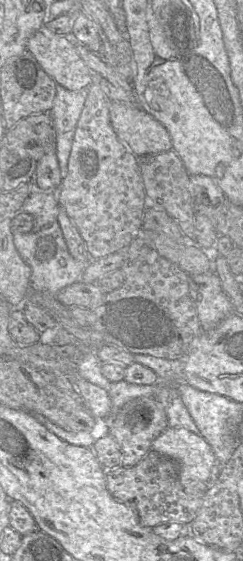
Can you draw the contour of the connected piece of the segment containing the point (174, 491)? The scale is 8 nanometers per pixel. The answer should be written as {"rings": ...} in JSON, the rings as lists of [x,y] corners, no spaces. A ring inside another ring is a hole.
{"rings":[[[153,450],[148,452],[147,455],[134,466],[121,466],[106,470],[106,486],[116,500],[131,507],[138,514],[140,523],[149,528],[168,522],[191,524],[203,502],[203,497],[190,495],[185,492],[179,480],[179,471],[176,462]]]}

